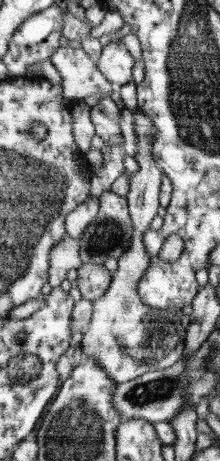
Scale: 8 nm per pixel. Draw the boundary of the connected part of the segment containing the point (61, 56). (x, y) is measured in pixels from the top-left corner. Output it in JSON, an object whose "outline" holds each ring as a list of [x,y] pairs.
{"outline":[[[60,46],[49,58],[62,77],[62,95],[67,100],[79,102],[94,93],[108,97],[113,92],[112,84],[82,47]]]}

